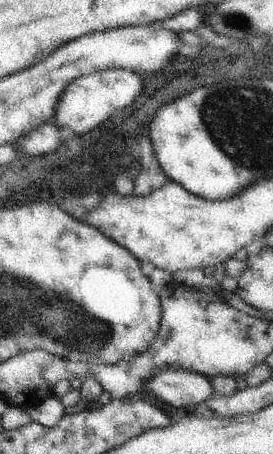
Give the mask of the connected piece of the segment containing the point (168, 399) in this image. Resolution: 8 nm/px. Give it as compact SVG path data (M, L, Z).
M184 370L163 371L149 378L142 392L144 390L160 397L174 412L191 411L215 393L207 376Z

